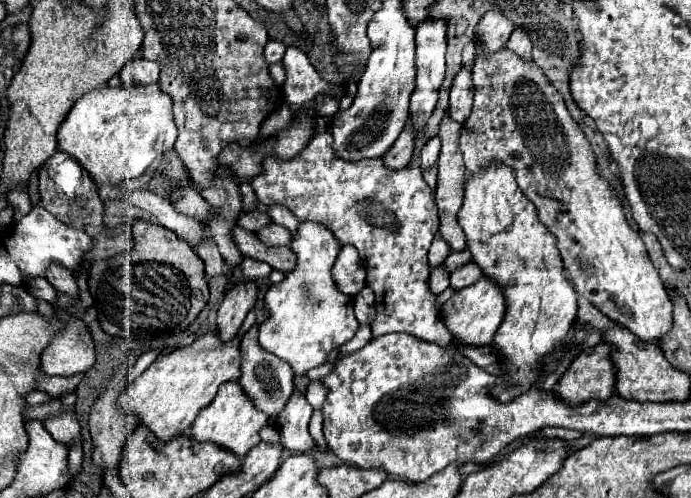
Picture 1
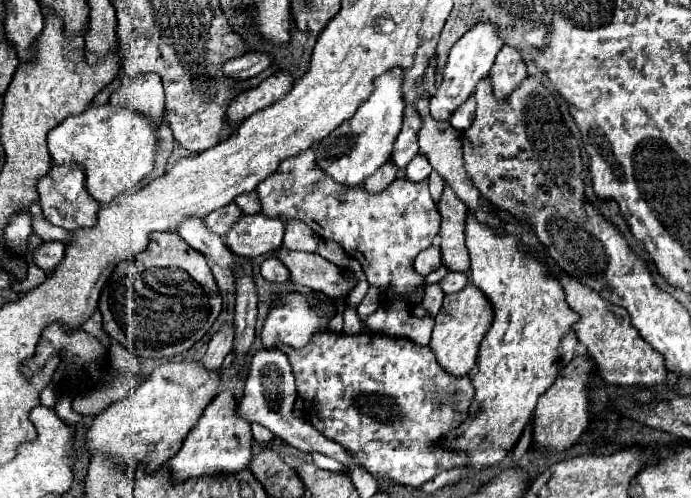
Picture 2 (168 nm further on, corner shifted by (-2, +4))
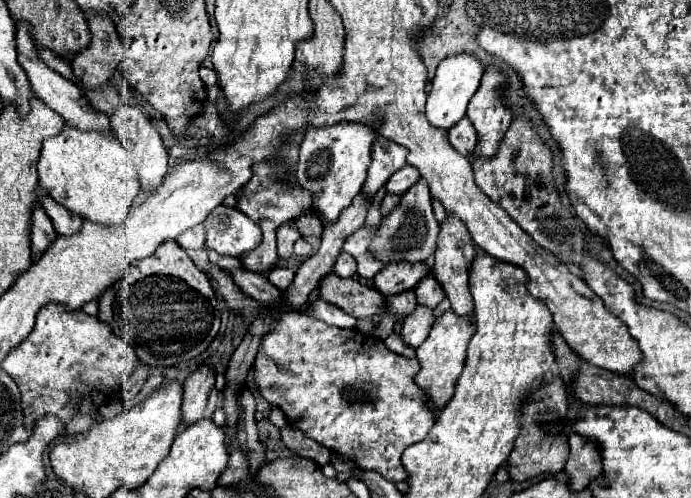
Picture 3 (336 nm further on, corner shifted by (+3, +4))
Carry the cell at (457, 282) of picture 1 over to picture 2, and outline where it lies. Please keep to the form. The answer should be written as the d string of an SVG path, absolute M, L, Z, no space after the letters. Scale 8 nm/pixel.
M450 271L438 285L444 291L444 295L452 295L452 293L458 293L462 287L468 285L468 277L464 273L452 273Z

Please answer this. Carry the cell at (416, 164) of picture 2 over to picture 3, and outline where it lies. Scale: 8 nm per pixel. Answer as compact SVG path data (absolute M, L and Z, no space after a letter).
M405 165L405 167L401 167L399 171L395 171L393 175L391 175L391 179L387 181L387 193L405 193L407 189L411 189L417 181L421 179L421 175L419 175L419 171L415 169L415 167L411 167L411 165Z

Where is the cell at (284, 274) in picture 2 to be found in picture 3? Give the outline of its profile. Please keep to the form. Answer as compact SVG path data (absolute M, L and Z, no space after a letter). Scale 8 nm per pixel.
M275 267L269 271L267 279L277 287L277 289L287 289L287 285L291 283L295 271L293 269L287 269L287 267Z

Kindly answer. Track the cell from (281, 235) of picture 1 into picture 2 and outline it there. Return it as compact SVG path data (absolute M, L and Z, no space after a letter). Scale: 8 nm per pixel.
M244 215L238 219L228 235L224 235L224 245L238 257L260 257L282 247L284 223L280 219L258 215Z

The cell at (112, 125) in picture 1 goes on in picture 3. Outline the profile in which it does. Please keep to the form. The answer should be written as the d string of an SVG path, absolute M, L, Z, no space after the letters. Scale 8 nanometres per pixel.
M65 125L59 135L43 141L37 171L41 191L83 219L103 225L123 223L139 191L137 167L113 131L79 131L77 127Z

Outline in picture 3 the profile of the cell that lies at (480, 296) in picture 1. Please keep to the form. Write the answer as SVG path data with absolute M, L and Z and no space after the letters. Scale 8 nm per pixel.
M447 309L435 319L435 325L429 337L417 347L417 359L421 363L421 371L415 375L415 383L427 391L429 401L435 409L443 409L443 405L451 399L455 391L455 383L463 371L465 351L467 351L467 343L471 335L475 335L473 317L461 319L453 309Z

